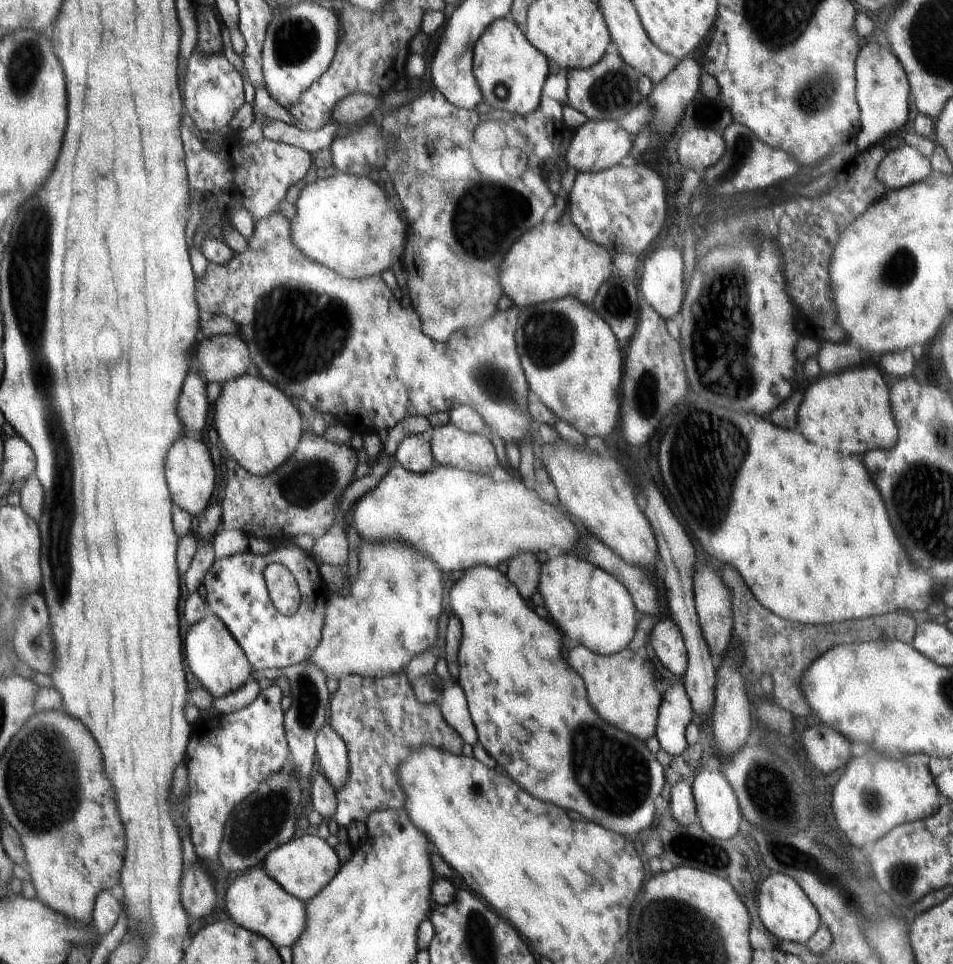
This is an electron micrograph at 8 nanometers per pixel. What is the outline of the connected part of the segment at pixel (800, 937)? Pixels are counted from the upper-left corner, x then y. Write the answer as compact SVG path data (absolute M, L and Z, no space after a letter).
M766 872L761 881L760 896L758 896L758 910L760 920L766 930L781 941L798 942L805 945L823 923L817 906L809 900L805 890L790 876L781 873Z

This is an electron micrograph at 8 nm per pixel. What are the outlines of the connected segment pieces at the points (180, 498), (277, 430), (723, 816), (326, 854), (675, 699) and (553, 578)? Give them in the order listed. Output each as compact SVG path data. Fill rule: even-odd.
M184 436L178 440L173 451L170 452L170 464L166 464L166 476L174 492L175 505L190 512L196 519L204 514L204 510L209 510L208 506L211 506L210 502L212 502L210 494L214 492L214 486L216 486L216 468L208 450L211 448L208 448L202 440Z
M249 375L224 383L212 422L223 446L238 465L257 476L271 475L292 456L302 438L302 418L276 385Z
M702 768L691 785L699 823L707 834L731 840L742 822L737 792L720 770Z
M312 831L301 833L299 837L290 840L276 851L271 852L262 867L270 874L270 877L281 885L291 896L306 904L320 894L336 877L340 867L340 860L336 849L332 848L327 840L315 836Z
M678 680L669 682L666 700L661 706L656 738L670 756L682 755L688 750L685 731L692 723L693 706L686 693L685 686Z
M561 554L542 564L540 594L545 608L563 635L598 655L614 655L625 650L635 636L641 618L633 594L616 577L592 561Z

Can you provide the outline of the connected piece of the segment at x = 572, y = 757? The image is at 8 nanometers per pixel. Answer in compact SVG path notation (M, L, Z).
M477 566L460 572L449 593L449 613L460 618L464 630L458 684L466 696L478 743L510 778L540 800L570 808L614 832L636 834L648 828L654 820L654 798L666 784L664 768L640 738L617 725L610 726L586 700L584 678L568 668L560 654L560 634L524 604L520 590L508 584L497 568Z

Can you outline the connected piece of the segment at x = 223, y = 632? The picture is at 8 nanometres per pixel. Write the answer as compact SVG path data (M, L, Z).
M212 611L199 624L192 625L186 638L186 656L190 660L191 670L195 677L203 684L217 701L224 696L238 692L238 688L244 686L244 682L250 678L250 664L234 638L234 634L228 629L228 626L222 622Z

